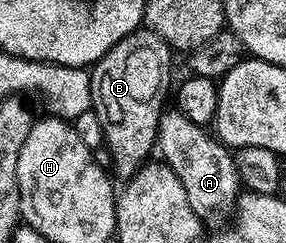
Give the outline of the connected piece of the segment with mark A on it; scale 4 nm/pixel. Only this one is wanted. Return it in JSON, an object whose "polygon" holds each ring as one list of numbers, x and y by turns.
{"polygon":[[169,108,160,115,156,144,158,153,164,156,161,157,163,164,170,166,182,187,186,187,186,199,190,199,190,207,194,207,201,221,220,221,231,209,233,212,237,208,242,196,242,182,236,169,236,158,227,145,210,136,205,126,190,123,179,109]]}

